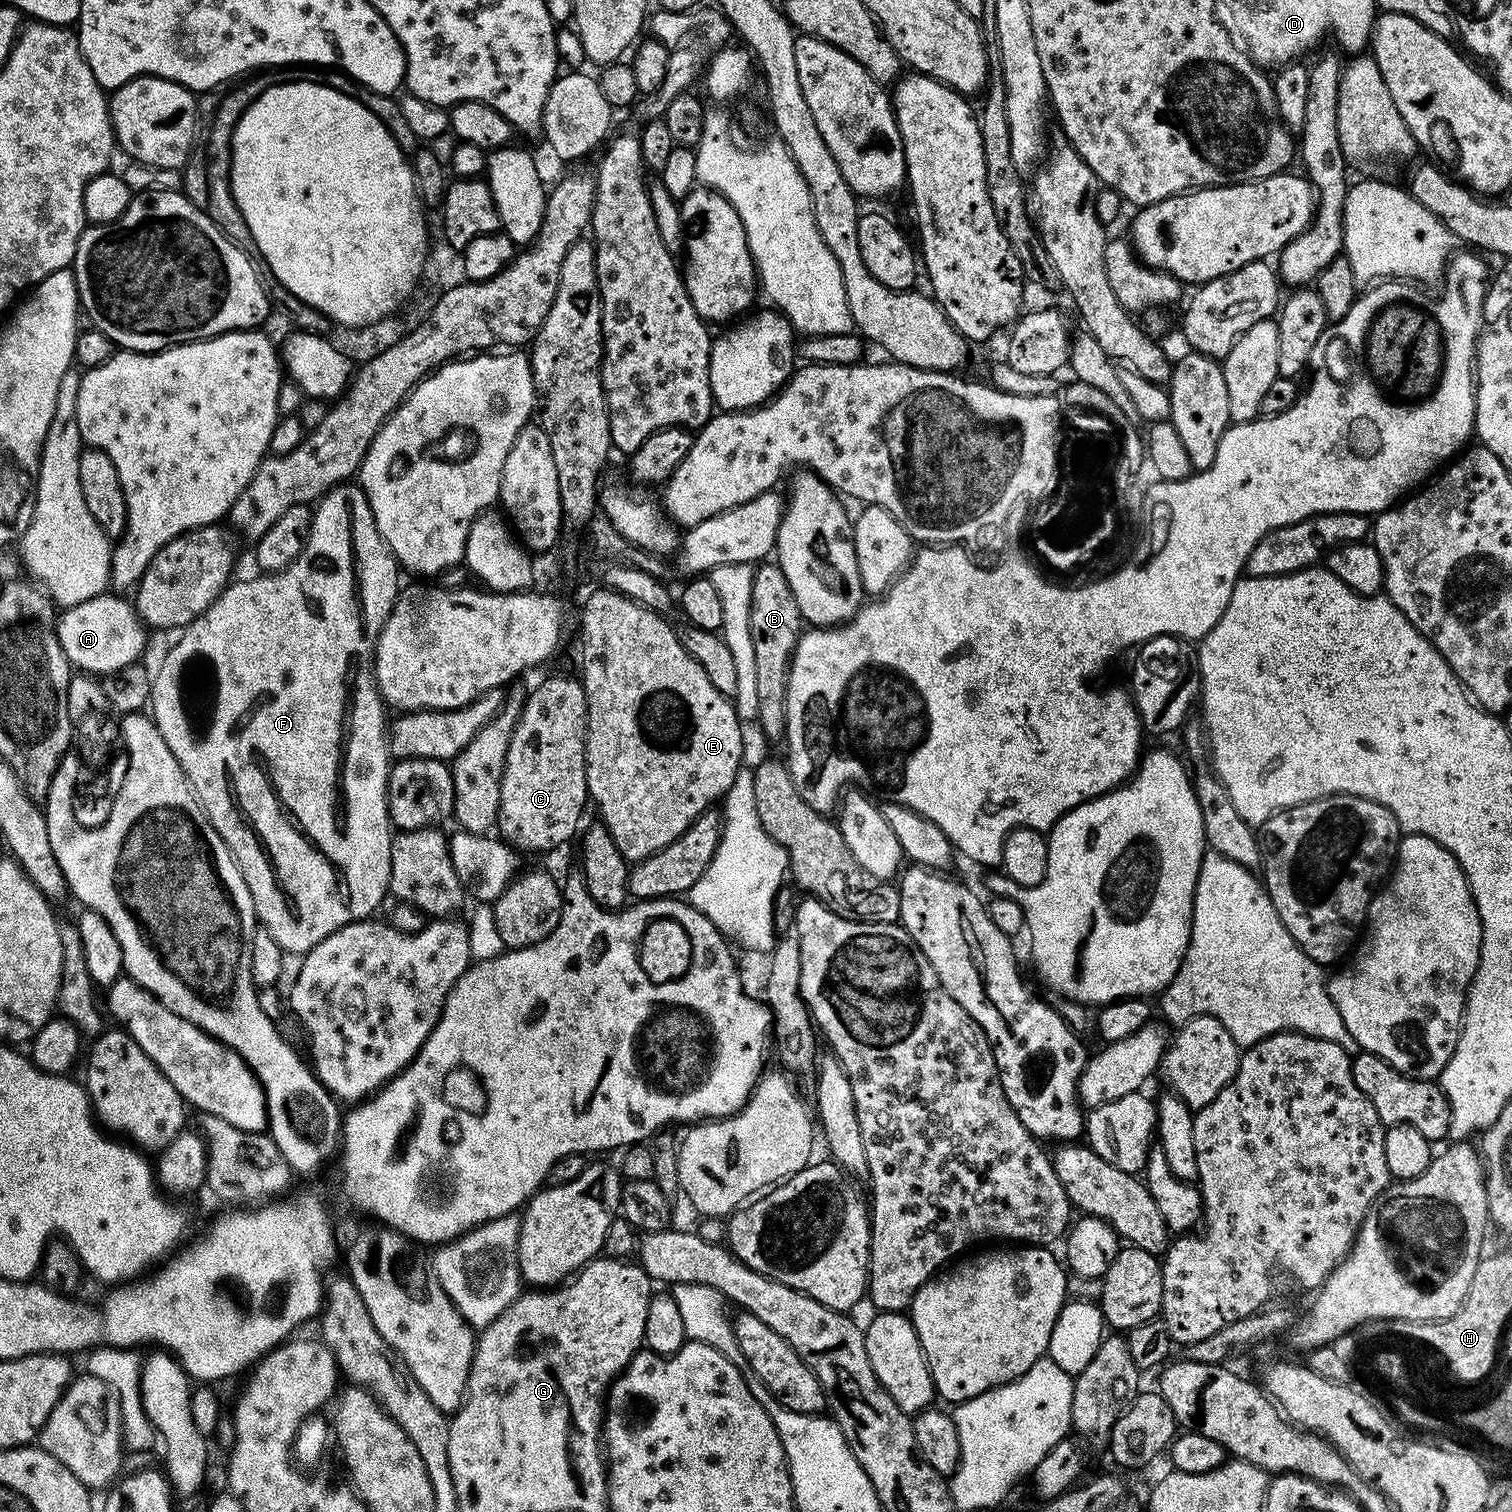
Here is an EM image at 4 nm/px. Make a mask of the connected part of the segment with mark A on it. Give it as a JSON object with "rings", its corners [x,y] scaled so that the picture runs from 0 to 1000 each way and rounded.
{"rings":[[[81,394],[63,394],[39,405],[36,413],[37,421],[48,442],[56,446],[71,446],[81,443],[93,436],[99,419],[89,401],[79,394]]]}

